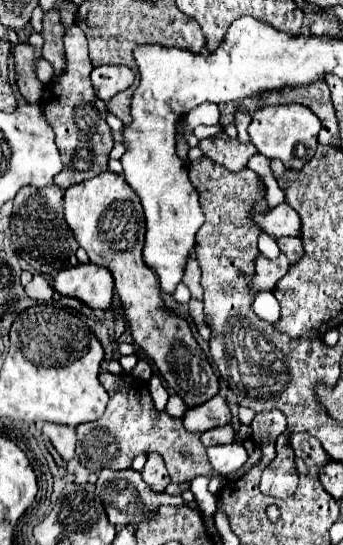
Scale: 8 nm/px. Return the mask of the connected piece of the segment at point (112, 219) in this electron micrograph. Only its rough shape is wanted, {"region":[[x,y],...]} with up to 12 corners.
{"region":[[115,172],[65,190],[65,220],[115,278],[135,344],[185,404],[219,392],[143,262],[145,214]]}

